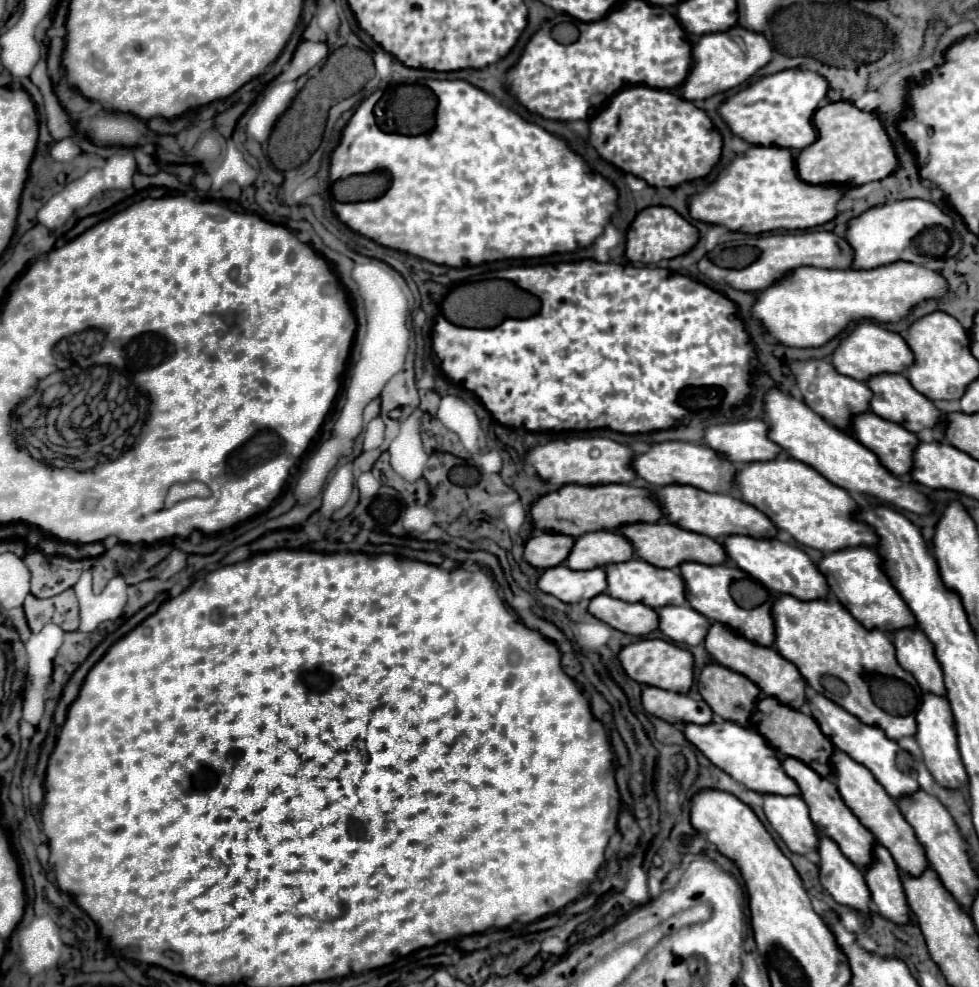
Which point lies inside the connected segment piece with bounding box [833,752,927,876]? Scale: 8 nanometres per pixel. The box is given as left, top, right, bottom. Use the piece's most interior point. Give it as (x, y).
(878, 812)

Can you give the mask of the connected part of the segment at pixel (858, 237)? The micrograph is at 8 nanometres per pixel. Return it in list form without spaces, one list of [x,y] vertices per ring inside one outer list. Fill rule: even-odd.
[[[897,200],[897,202],[885,202],[881,206],[873,206],[865,210],[861,216],[851,218],[847,226],[847,242],[853,248],[853,270],[869,270],[883,264],[893,262],[913,262],[917,266],[925,266],[931,270],[941,268],[943,258],[933,258],[929,254],[921,254],[917,244],[913,242],[923,230],[933,226],[951,226],[951,218],[943,214],[933,202],[927,200]]]

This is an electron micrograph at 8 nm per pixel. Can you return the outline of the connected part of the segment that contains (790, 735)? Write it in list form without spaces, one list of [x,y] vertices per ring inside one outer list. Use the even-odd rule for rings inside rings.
[[[761,698],[761,700],[757,700],[755,712],[751,714],[749,722],[767,740],[767,744],[773,746],[779,754],[793,756],[793,758],[813,766],[813,770],[821,776],[831,776],[827,758],[829,758],[829,750],[833,750],[833,744],[823,736],[817,722],[809,714],[797,712],[789,706],[781,706],[775,698]],[[811,762],[815,762],[815,764],[811,764]]]

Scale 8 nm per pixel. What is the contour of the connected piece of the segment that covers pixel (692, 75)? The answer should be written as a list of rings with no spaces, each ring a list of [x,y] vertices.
[[[733,26],[725,32],[701,36],[693,46],[691,54],[693,54],[693,66],[685,82],[679,86],[679,94],[681,98],[693,102],[693,100],[705,100],[717,92],[735,88],[741,82],[745,82],[749,76],[753,76],[759,68],[763,68],[771,60],[771,46],[767,46],[767,40],[761,34],[755,34],[741,26]]]

